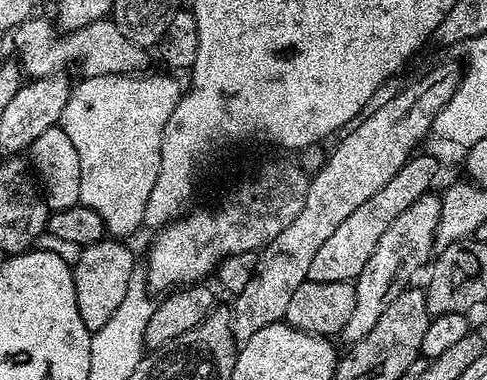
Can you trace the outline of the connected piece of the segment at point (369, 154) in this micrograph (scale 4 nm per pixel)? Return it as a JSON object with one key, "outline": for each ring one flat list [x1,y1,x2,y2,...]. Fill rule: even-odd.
{"outline":[[438,66,428,71,419,82,404,87,383,106,375,105,353,129,346,132,351,134,343,133,337,139,338,147,329,151,323,165,309,179,310,187,304,208,300,208,300,216,296,216,296,220,292,220,276,240,262,247,251,279,243,291,233,295,230,323,235,343,252,340,260,328,268,328,268,324,285,319,296,288,308,281,308,267,312,265,316,251,351,212,356,212,364,200,380,192,380,188,384,188,384,184,404,168,406,161,421,147,418,145,425,140,426,133,429,135,433,131,436,116,446,107,448,100,452,100,462,75,463,71,454,66]]}

